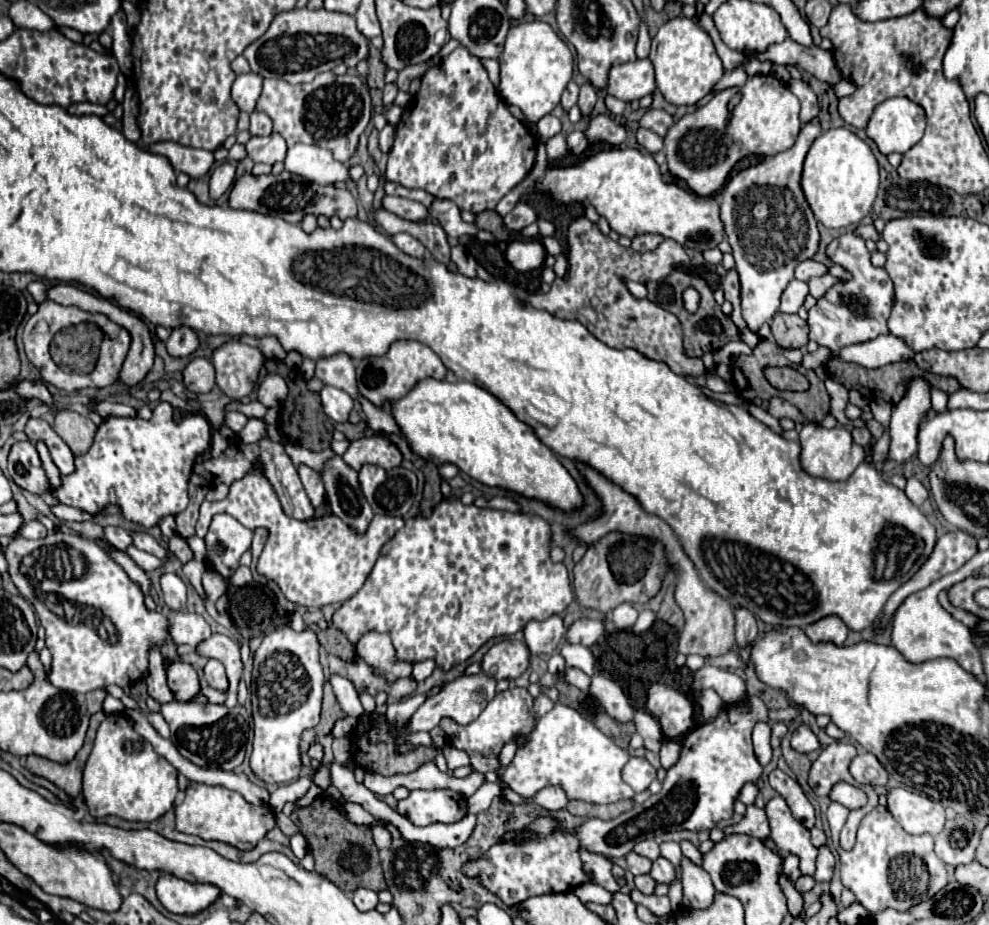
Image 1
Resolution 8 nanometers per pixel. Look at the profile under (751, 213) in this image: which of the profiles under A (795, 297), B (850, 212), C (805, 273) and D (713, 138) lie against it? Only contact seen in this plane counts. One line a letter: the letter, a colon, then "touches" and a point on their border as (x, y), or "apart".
A: touches (782, 293)
B: touches (801, 176)
C: touches (797, 264)
D: touches (787, 148)

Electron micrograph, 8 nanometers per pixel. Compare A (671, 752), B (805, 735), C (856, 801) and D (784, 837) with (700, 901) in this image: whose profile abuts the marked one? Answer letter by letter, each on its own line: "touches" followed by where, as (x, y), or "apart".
A: apart
B: apart
C: apart
D: apart

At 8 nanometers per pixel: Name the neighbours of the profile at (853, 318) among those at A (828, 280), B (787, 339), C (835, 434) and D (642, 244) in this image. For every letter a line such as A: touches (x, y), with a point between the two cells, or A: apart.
A: touches (830, 288)
B: touches (808, 329)
C: apart
D: apart

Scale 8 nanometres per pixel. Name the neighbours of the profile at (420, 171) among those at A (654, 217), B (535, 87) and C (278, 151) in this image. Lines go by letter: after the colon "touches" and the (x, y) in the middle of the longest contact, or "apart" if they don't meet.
A: touches (521, 180)
B: touches (503, 99)
C: apart

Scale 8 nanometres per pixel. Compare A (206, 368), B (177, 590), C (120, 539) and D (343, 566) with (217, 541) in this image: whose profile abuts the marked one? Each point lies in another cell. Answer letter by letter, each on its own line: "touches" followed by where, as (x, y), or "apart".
A: apart
B: apart
C: apart
D: touches (232, 516)

